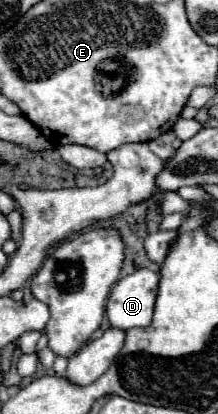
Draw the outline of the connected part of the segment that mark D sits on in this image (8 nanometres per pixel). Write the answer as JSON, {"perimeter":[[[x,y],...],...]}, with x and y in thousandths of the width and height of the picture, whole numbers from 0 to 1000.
{"perimeter":[[[628,650],[537,679],[491,727],[509,790],[573,800],[610,790],[674,790],[702,771],[729,674],[739,664],[693,650]]]}

